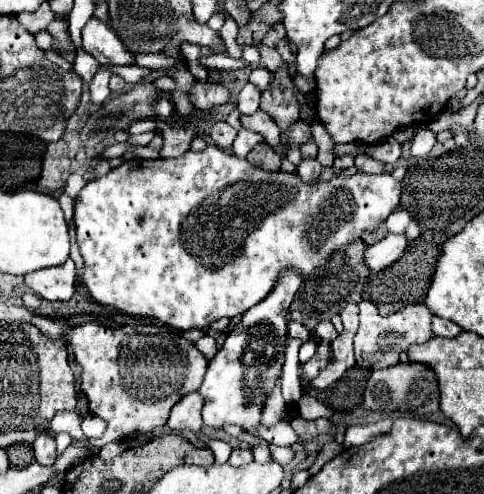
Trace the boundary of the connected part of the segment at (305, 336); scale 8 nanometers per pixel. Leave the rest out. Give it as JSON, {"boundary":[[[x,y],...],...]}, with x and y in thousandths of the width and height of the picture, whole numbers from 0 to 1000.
{"boundary":[[[601,650],[601,654],[597,654],[597,682],[601,682],[601,686],[622,686],[622,690],[630,694],[630,690],[643,686],[643,674],[638,674],[630,662],[622,662],[618,654]]]}

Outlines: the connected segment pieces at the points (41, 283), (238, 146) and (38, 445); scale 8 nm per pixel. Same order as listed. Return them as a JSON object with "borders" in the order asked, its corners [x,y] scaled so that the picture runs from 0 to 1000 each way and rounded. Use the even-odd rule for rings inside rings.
{"borders":[[[[143,520],[122,540],[97,540],[56,553],[52,577],[97,609],[143,609],[155,593],[155,532]]],[[[494,261],[477,306],[481,306],[486,318],[506,318],[531,289],[548,289],[548,281],[535,269],[523,269],[523,265],[510,265],[510,261]]],[[[81,877],[72,897],[68,897],[68,913],[72,913],[72,929],[85,941],[105,945],[110,933],[114,933],[114,889],[110,889],[110,881]]]]}

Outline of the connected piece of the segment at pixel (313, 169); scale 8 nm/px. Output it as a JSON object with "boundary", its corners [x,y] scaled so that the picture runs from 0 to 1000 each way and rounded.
{"boundary":[[[634,318],[634,322],[622,322],[618,338],[614,338],[614,350],[622,354],[626,366],[651,366],[663,350],[663,330],[655,326],[655,318]]]}

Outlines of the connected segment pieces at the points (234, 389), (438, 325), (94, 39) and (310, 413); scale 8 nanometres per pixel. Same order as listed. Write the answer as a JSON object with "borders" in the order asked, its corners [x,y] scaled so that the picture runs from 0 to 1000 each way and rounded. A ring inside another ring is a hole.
{"borders":[[[[605,545],[589,549],[572,581],[556,593],[556,601],[548,601],[535,617],[502,634],[498,654],[486,658],[486,666],[469,678],[461,702],[432,731],[419,779],[411,783],[411,800],[424,808],[419,856],[440,868],[461,868],[465,860],[494,860],[502,872],[531,885],[535,901],[521,907],[521,917],[525,931],[537,937],[550,937],[560,917],[552,897],[535,885],[531,864],[539,856],[548,808],[560,796],[560,787],[568,787],[585,751],[593,690],[593,626],[622,569],[622,557]]],[[[895,642],[890,662],[895,662],[895,678],[907,678],[907,682],[944,682],[952,674],[948,658],[940,658],[915,642]]],[[[188,34],[180,51],[167,63],[167,83],[171,99],[188,107],[205,128],[225,128],[225,132],[271,132],[275,111],[254,95],[246,75],[229,63],[229,55],[209,43]]],[[[626,800],[614,816],[614,828],[618,828],[618,840],[626,848],[659,848],[659,844],[684,844],[684,832],[663,816],[655,812],[651,804],[638,804],[638,800]]]]}

